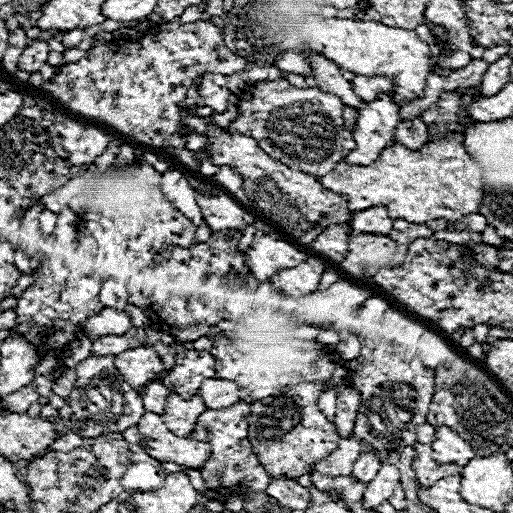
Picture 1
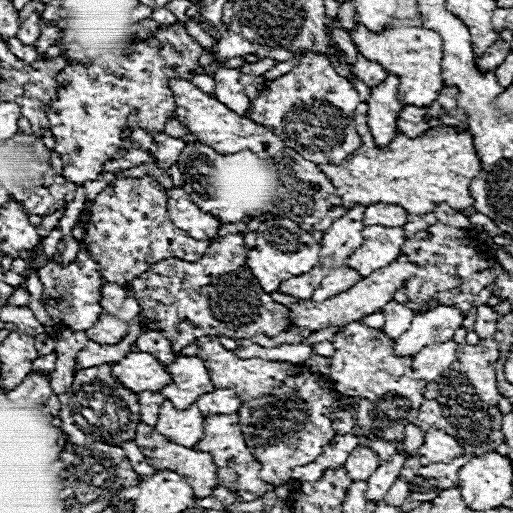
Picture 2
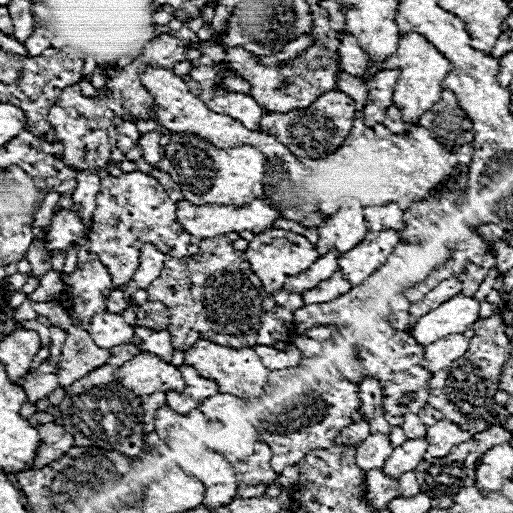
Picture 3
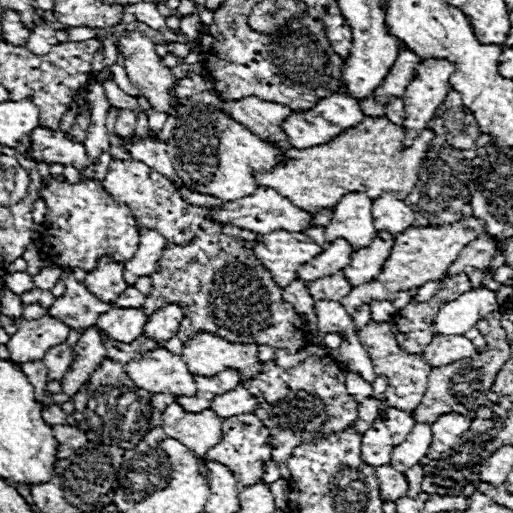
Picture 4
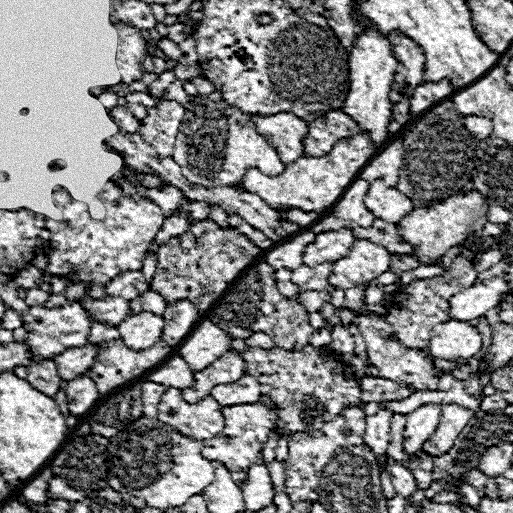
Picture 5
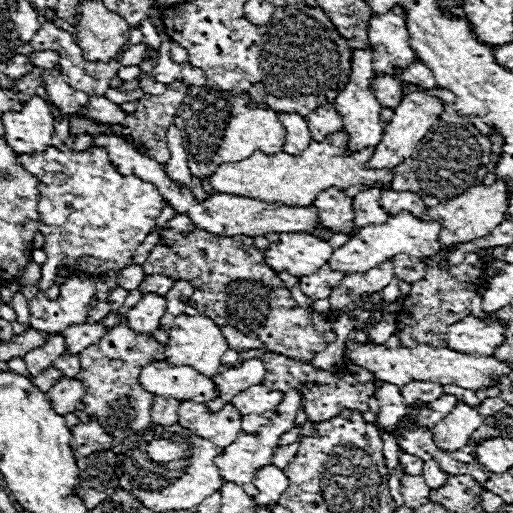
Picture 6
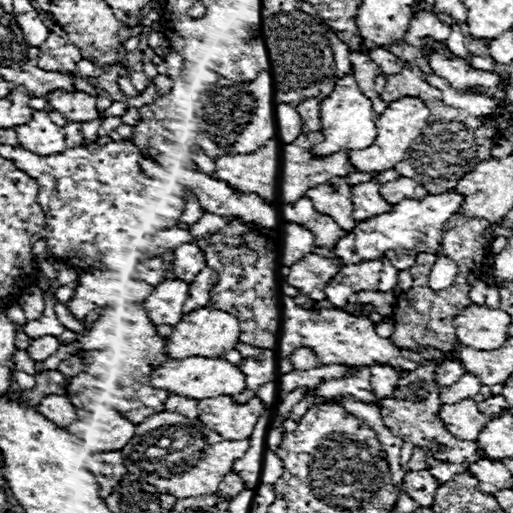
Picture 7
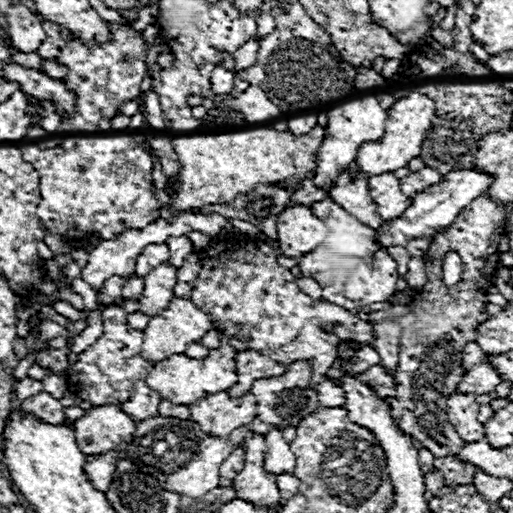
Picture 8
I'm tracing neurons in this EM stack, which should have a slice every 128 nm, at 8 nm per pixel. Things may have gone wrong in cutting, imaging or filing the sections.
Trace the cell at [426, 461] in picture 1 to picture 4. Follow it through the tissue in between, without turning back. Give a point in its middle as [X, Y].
[457, 474]

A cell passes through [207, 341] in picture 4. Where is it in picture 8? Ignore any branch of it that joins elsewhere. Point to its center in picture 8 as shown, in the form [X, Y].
[181, 324]

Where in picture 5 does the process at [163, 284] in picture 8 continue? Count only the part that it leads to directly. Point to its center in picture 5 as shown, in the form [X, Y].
[141, 332]

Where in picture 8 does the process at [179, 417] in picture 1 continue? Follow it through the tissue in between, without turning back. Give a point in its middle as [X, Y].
[218, 415]

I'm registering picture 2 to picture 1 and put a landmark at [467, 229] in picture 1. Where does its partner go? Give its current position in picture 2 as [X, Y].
[478, 221]

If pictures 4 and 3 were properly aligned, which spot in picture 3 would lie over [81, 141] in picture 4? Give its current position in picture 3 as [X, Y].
[77, 144]

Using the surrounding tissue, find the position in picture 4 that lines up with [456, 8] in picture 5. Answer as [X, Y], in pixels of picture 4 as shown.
[450, 1]

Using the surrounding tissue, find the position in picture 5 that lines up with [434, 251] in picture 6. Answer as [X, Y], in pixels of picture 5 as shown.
[428, 244]

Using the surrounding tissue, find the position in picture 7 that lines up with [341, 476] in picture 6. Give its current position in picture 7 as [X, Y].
[332, 470]

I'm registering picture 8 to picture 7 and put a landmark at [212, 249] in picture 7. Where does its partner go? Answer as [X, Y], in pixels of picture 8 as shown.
[190, 243]

